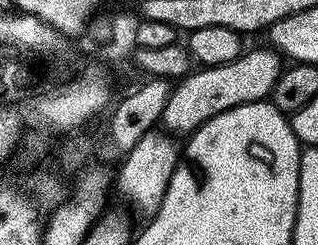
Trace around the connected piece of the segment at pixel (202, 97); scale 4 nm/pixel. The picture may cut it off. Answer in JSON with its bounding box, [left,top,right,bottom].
[161,46,283,138]

